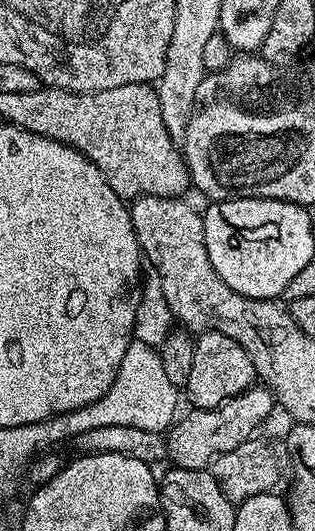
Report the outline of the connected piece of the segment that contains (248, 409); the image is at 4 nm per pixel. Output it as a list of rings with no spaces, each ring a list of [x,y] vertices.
[[[251,387],[211,409],[191,408],[190,413],[183,412],[165,434],[169,460],[179,469],[206,469],[220,455],[251,440],[273,409],[276,409],[274,395],[265,387]]]

